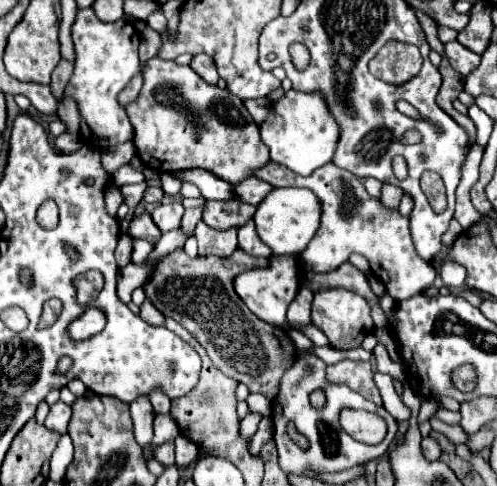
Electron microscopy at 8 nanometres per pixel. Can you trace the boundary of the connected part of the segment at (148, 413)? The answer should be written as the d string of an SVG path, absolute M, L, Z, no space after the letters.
M141 398L137 402L131 402L131 418L133 418L133 428L135 428L135 438L141 446L149 444L153 438L153 406L149 398Z

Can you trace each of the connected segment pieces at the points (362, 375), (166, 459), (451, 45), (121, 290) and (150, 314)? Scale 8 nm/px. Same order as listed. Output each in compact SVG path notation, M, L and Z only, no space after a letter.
M341 360L327 366L326 378L329 384L345 384L361 396L369 396L375 404L383 404L381 394L373 382L373 368L369 362Z
M167 442L167 444L163 444L163 446L159 446L157 450L155 450L155 460L159 462L159 464L163 464L163 466L171 466L171 464L175 464L175 458L173 458L173 442Z
M457 40L447 42L445 44L445 56L449 60L449 64L461 74L461 76L469 76L481 62L481 56L471 52L469 48L461 46Z
M129 264L125 268L121 268L119 272L119 282L117 282L117 296L123 304L129 304L131 300L131 292L139 286L143 286L147 278L147 264L145 266L137 266L137 264Z
M149 300L143 302L143 306L141 306L141 316L143 316L143 320L147 320L147 322L153 324L153 326L161 326L161 324L165 322L165 316L163 316L161 312L157 312L157 308L155 308Z

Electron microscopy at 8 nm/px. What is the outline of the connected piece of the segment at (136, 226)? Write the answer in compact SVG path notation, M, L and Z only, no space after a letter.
M143 212L139 216L133 216L131 226L129 226L129 236L155 242L155 224L153 224L153 220L147 212Z

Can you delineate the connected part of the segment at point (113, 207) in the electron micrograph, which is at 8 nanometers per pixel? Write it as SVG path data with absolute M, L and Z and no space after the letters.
M117 188L105 192L105 206L107 206L107 212L111 216L117 216L117 208L121 206L121 202L123 202L123 198L121 198L121 194L119 194Z

